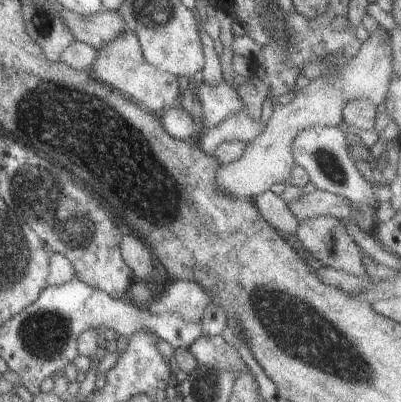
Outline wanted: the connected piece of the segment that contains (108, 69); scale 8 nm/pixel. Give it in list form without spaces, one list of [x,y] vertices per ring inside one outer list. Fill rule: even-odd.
[[[127,28],[109,46],[103,46],[103,48],[97,50],[97,58],[89,66],[87,74],[93,80],[99,80],[99,82],[105,82],[107,86],[113,86],[125,98],[139,104],[145,112],[149,112],[149,114],[153,114],[157,118],[163,116],[169,108],[173,108],[177,104],[177,98],[179,98],[177,76],[169,74],[169,72],[161,72],[161,70],[153,68],[151,64],[147,64],[143,54],[141,54],[141,48],[139,48],[139,42],[137,42],[135,34],[131,30],[127,30]]]

